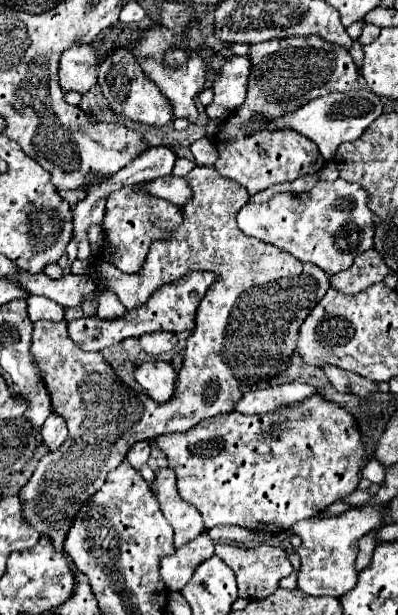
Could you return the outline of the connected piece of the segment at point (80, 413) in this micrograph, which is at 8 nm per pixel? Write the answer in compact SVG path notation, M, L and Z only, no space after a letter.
M196 166L192 172L186 174L186 180L194 192L194 198L184 206L184 222L174 232L170 242L154 242L140 272L122 274L116 266L110 266L108 262L102 260L94 262L94 258L76 260L72 264L74 274L98 276L104 288L116 292L116 296L126 306L126 310L136 310L138 306L148 302L148 296L152 296L160 286L179 280L188 272L208 270L216 274L218 280L214 282L214 286L208 290L208 294L198 306L196 328L192 336L188 336L188 350L184 350L184 364L178 374L178 390L170 402L156 404L146 394L134 392L112 372L112 368L108 366L108 362L102 358L100 352L82 352L70 340L66 320L34 324L32 356L40 364L42 380L52 398L52 410L66 420L70 436L56 452L44 454L44 458L38 462L34 476L20 490L20 498L24 500L26 520L40 534L48 536L52 544L58 546L58 550L62 550L66 530L70 528L70 522L74 514L80 510L82 502L86 502L90 494L102 488L106 474L122 464L126 452L136 442L168 432L186 432L204 418L232 412L238 400L242 398L240 386L270 382L272 378L280 376L290 366L290 358L296 350L298 330L302 322L328 290L328 276L324 270L320 270L314 264L304 264L294 256L274 246L266 246L264 242L258 242L238 230L236 212L250 198L244 186L220 176L212 166Z

